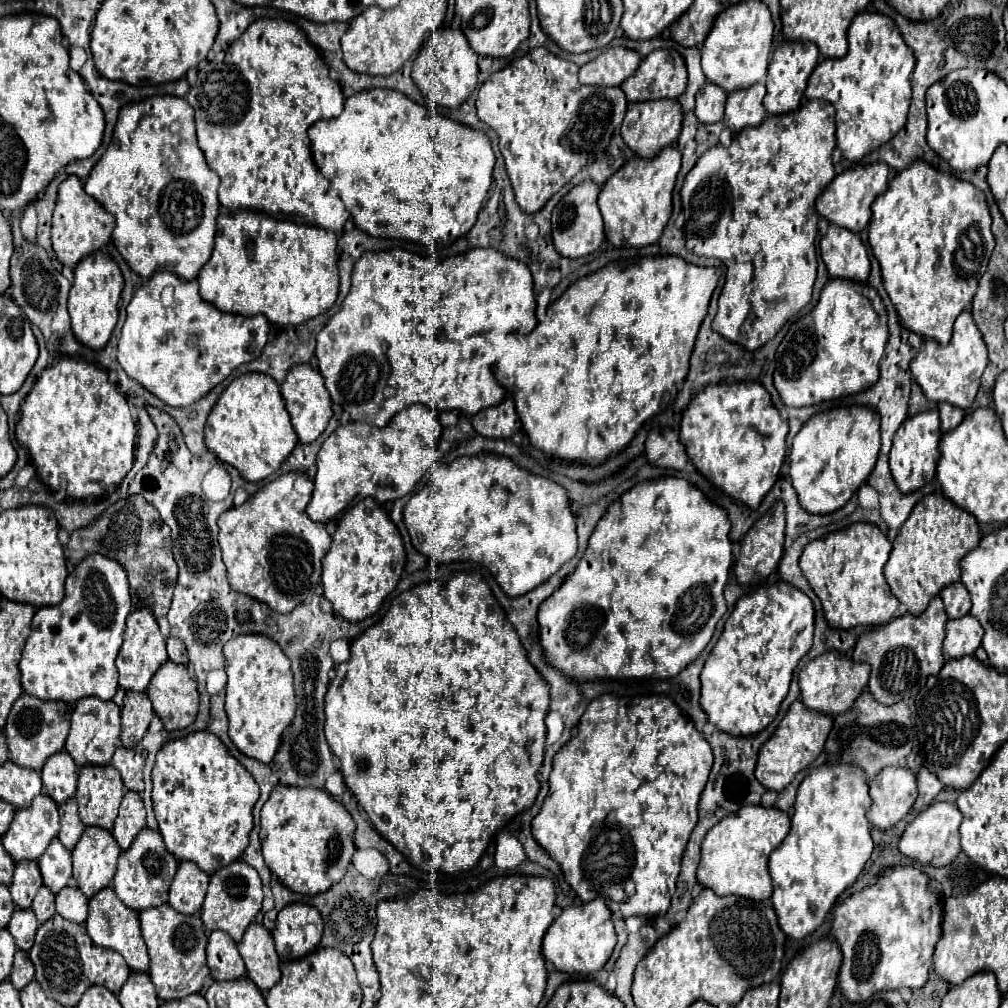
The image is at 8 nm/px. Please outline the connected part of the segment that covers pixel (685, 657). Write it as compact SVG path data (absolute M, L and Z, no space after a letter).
M666 476L666 478L646 480L646 482L640 482L638 486L634 486L632 490L628 490L626 494L622 494L600 518L576 570L540 606L540 612L538 612L540 632L538 632L538 636L540 636L540 644L544 648L546 662L552 668L562 670L562 674L574 682L594 680L595 678L618 679L623 676L624 678L672 678L674 674L684 670L708 646L708 642L712 640L716 622L726 612L724 586L728 582L728 572L730 572L730 564L732 564L732 546L730 546L728 532L730 532L730 520L728 520L726 510L712 504L696 486L692 486L684 478Z

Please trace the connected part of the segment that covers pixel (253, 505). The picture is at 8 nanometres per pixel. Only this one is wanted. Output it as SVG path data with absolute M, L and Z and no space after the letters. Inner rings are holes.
M288 472L268 482L242 506L230 508L218 518L218 528L220 528L218 542L222 548L222 560L226 566L230 586L236 592L248 594L254 600L266 604L270 610L280 614L292 612L298 604L304 602L304 598L318 592L320 574L322 574L322 558L326 556L330 548L330 534L326 532L326 528L320 522L312 522L306 514L312 488L314 488L314 482L306 474Z

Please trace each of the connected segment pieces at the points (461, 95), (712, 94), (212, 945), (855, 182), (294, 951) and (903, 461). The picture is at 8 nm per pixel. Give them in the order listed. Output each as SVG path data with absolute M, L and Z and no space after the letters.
M436 30L422 46L420 54L414 60L412 66L412 80L416 86L432 100L436 100L442 106L458 108L476 88L478 84L478 54L470 50L470 44L466 42L466 36L460 30Z
M706 82L706 86L702 86L702 90L698 90L698 94L696 94L694 114L698 116L700 122L714 124L714 122L722 120L722 116L724 116L726 98L728 98L728 94L722 88L718 88L712 82Z
M226 932L210 934L206 956L208 956L208 968L214 980L236 980L246 974L242 956L238 954L234 940Z
M884 162L858 166L858 168L838 174L816 200L818 214L824 216L832 224L838 224L838 226L854 230L854 232L862 232L870 224L870 218L872 218L872 210L870 210L872 200L878 194L888 190L888 176L890 176L890 166L886 166Z
M290 904L278 912L272 938L276 942L276 952L284 962L304 958L320 944L322 916L314 906Z
M926 410L916 416L910 416L896 430L894 444L890 450L890 470L896 480L896 486L902 492L914 492L934 478L936 464L940 458L940 446L938 446L940 438L942 438L942 430L940 430L938 410Z

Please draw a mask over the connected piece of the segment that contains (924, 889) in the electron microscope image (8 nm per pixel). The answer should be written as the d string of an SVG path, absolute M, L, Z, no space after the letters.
M894 866L874 886L836 906L830 932L842 946L844 960L838 984L850 1002L864 1002L886 990L914 990L926 984L944 916L944 898L928 888L928 880L930 876L914 866Z

